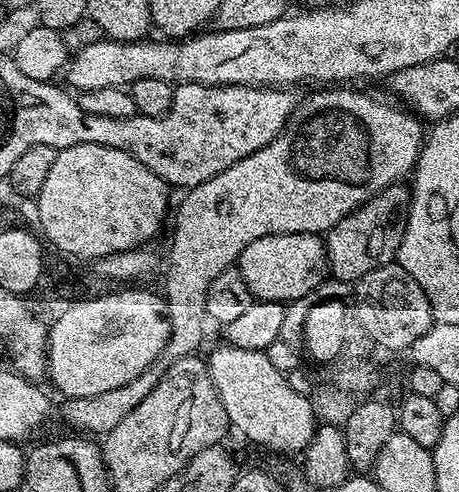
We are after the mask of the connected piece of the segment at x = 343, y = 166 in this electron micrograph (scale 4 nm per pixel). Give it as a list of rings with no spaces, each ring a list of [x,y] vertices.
[[[322,86],[319,88],[322,88],[319,92],[314,92],[311,96],[304,97],[303,100],[301,97],[297,101],[294,113],[290,116],[290,123],[282,129],[282,133],[279,136],[272,138],[272,142],[268,142],[268,146],[256,150],[256,154],[248,154],[248,158],[244,158],[240,162],[228,166],[228,170],[216,174],[216,178],[208,178],[208,182],[189,189],[183,195],[186,197],[183,198],[182,205],[178,208],[178,213],[175,216],[173,213],[172,216],[172,224],[174,220],[174,233],[170,236],[170,253],[164,256],[164,268],[166,264],[166,292],[164,291],[164,299],[166,301],[166,317],[170,323],[170,341],[166,343],[164,350],[156,358],[156,362],[152,362],[152,366],[148,366],[148,370],[144,370],[144,374],[140,374],[140,378],[126,383],[125,386],[116,386],[116,390],[108,390],[105,394],[72,396],[63,399],[61,401],[63,403],[62,416],[68,423],[75,424],[78,428],[83,428],[83,430],[78,430],[86,434],[94,434],[90,432],[105,434],[116,430],[116,426],[120,426],[120,422],[124,422],[124,418],[128,418],[128,414],[132,414],[132,410],[136,410],[136,406],[140,406],[140,402],[144,402],[144,398],[152,392],[156,386],[156,382],[160,382],[160,378],[168,370],[168,366],[172,366],[172,362],[176,362],[180,358],[188,358],[195,355],[199,351],[198,347],[201,346],[202,339],[206,336],[206,324],[208,325],[206,295],[208,294],[208,286],[212,286],[212,281],[218,275],[224,274],[227,268],[237,265],[240,253],[249,244],[256,242],[256,238],[275,236],[276,234],[296,234],[297,232],[325,234],[329,232],[332,226],[336,226],[336,222],[340,222],[340,218],[344,218],[349,212],[354,212],[364,202],[368,202],[368,198],[372,198],[377,192],[382,191],[382,189],[388,186],[405,181],[413,173],[414,166],[418,163],[418,155],[422,153],[424,143],[424,128],[422,130],[424,124],[419,117],[415,116],[413,112],[407,110],[405,107],[399,106],[397,103],[394,103],[395,105],[389,104],[388,101],[381,100],[380,97],[373,96],[370,92],[357,92],[354,86]]]

